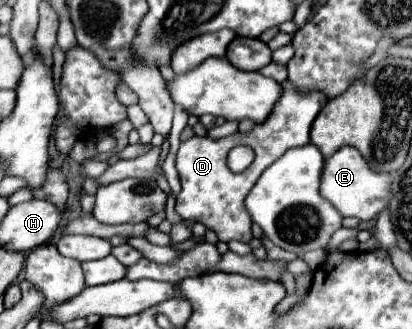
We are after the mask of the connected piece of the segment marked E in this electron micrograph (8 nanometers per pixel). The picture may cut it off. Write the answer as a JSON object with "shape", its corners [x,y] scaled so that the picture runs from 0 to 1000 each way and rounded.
{"shape":[[[833,444],[784,498],[779,590],[828,644],[828,657],[862,657],[881,675],[896,675],[944,620],[949,553],[954,529],[910,529],[867,450]]]}

